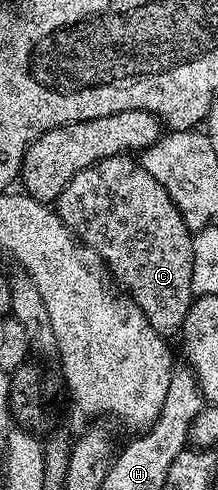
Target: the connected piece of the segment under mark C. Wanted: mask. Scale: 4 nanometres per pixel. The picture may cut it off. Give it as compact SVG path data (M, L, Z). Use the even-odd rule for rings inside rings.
M132 155L112 156L106 160L101 160L97 164L91 165L89 168L79 170L79 174L75 174L75 178L71 178L71 182L67 182L67 186L62 190L60 196L55 201L55 211L60 216L62 222L73 231L74 237L86 248L90 248L101 257L101 263L111 273L112 279L122 284L124 291L128 293L134 304L138 304L143 310L143 314L151 322L151 326L159 335L166 338L173 338L178 335L183 326L183 322L187 318L187 310L195 299L195 293L191 286L191 270L193 269L193 237L185 220L179 214L179 210L175 206L175 202L167 194L167 190L163 190L163 186L155 178L151 178L151 174L147 174L147 170L143 170L143 166Z

